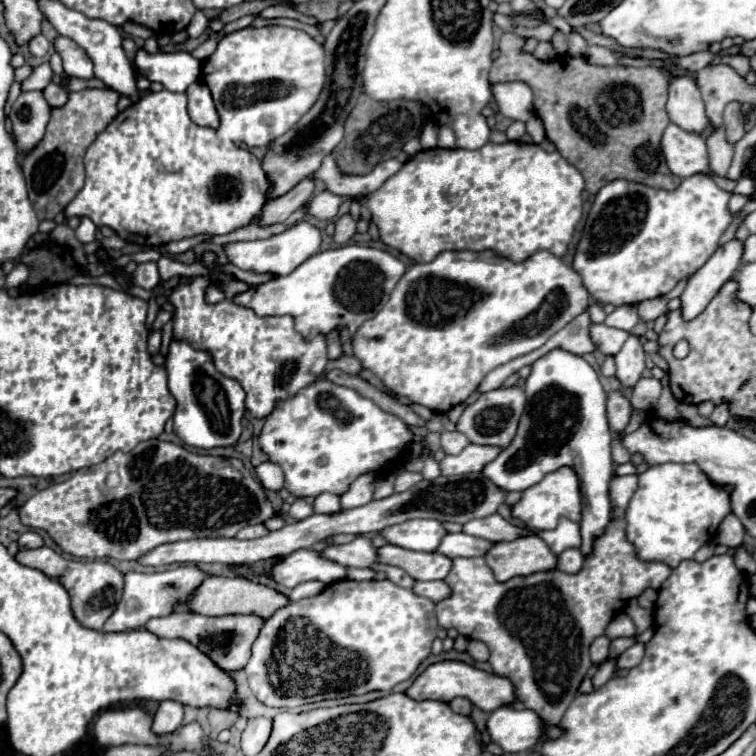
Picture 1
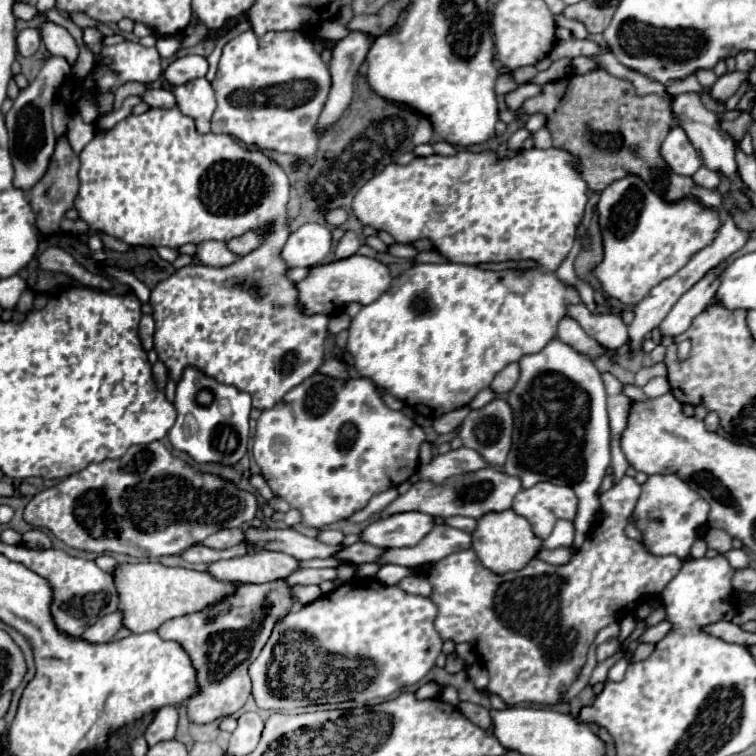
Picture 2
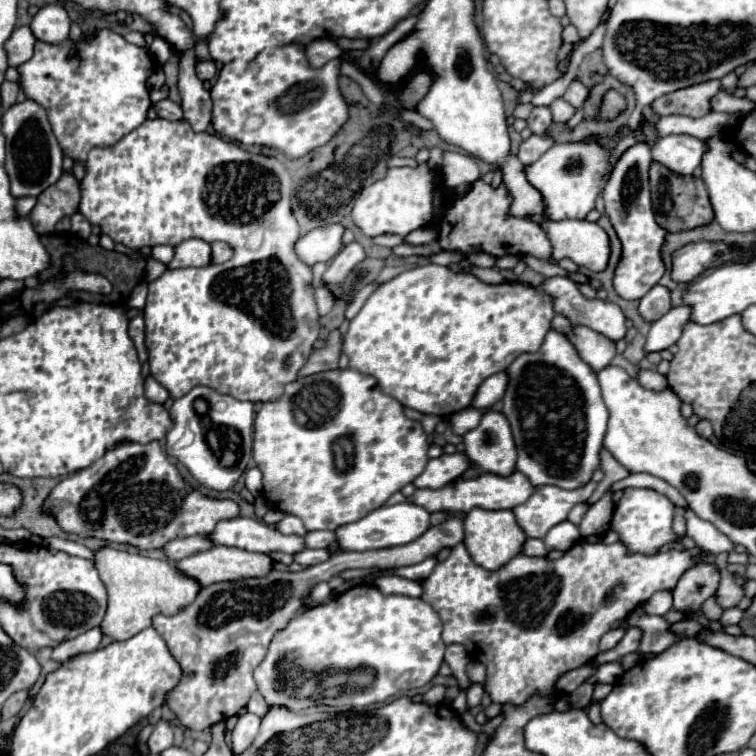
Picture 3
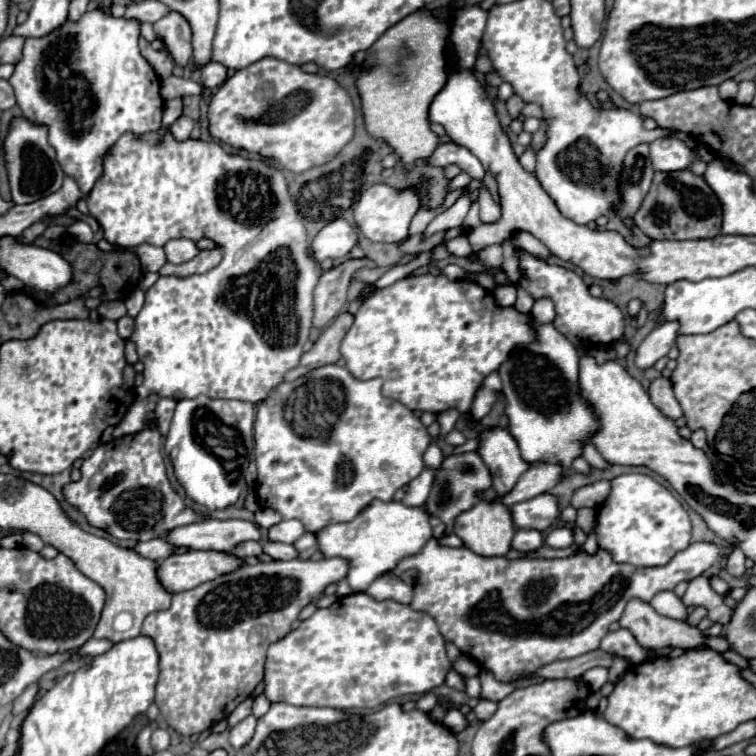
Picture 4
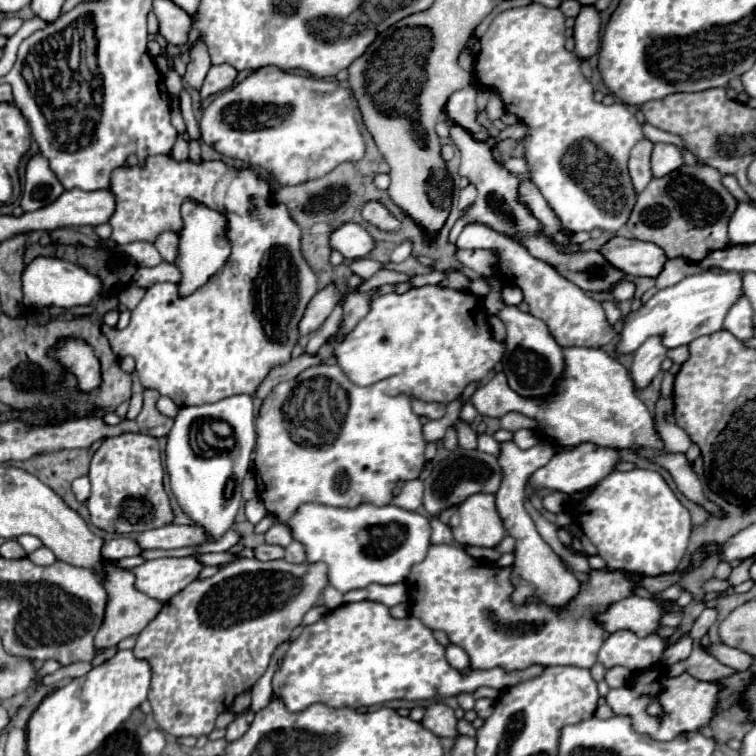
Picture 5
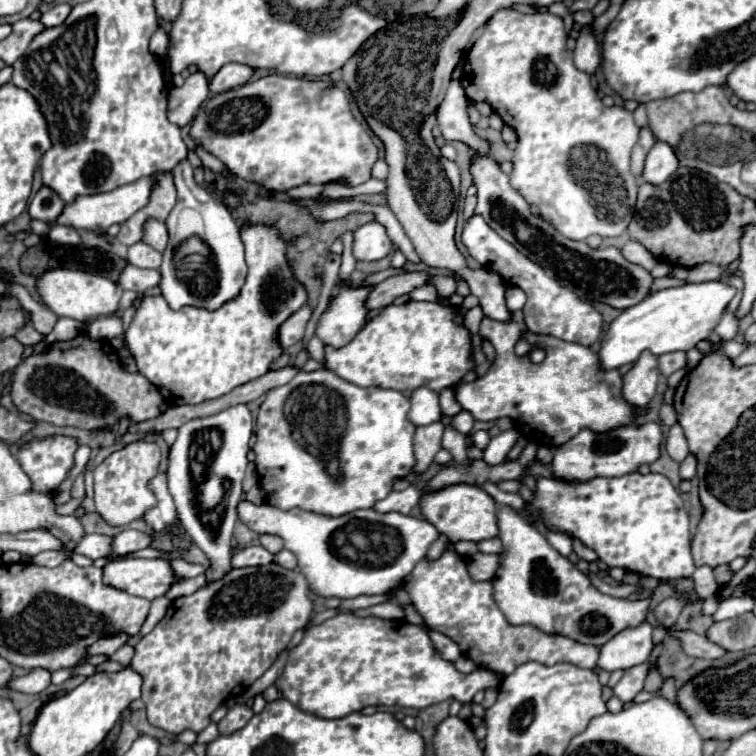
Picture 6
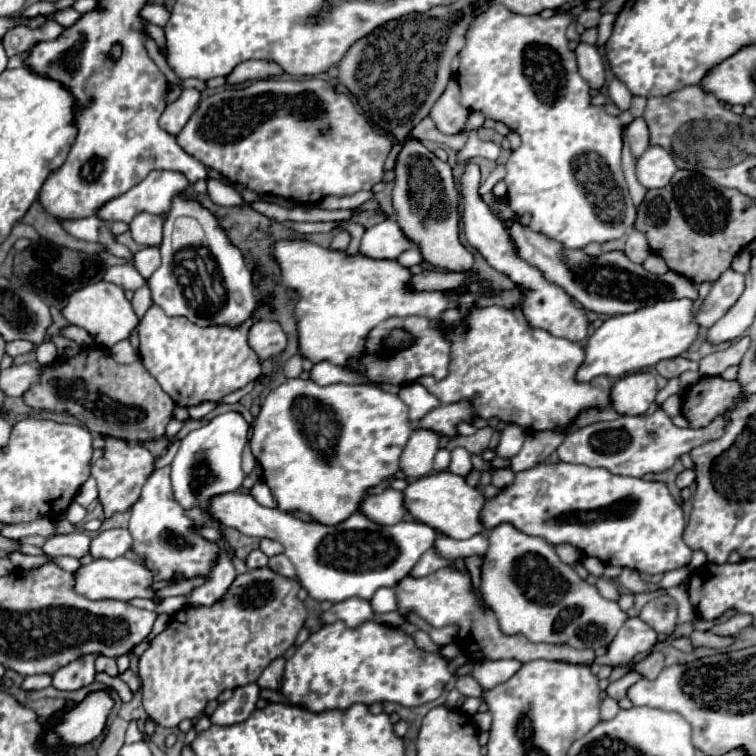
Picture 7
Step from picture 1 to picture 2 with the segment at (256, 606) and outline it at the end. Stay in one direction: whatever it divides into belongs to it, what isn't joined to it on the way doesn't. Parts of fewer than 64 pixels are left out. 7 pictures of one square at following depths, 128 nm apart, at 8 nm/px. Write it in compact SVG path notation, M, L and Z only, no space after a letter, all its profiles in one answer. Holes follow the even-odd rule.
M158 562L120 564L114 580L120 594L118 608L124 612L124 626L132 632L156 630L170 618L200 612L200 608L208 608L208 604L216 604L216 600L224 600L224 596L236 592L236 584L220 584L220 580L212 580L208 572L166 568Z

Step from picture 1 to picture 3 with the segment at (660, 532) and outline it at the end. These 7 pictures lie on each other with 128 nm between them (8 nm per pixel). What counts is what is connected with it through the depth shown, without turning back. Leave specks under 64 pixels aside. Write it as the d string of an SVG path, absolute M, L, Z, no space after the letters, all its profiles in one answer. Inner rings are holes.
M676 506L674 510L674 534L676 536L686 534L686 506Z

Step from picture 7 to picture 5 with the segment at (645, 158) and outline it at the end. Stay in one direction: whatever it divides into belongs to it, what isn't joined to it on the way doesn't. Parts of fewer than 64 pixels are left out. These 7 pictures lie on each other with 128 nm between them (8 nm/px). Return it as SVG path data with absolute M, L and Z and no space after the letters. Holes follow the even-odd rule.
M654 144L652 150L652 174L656 178L678 170L684 164L680 150L674 144Z

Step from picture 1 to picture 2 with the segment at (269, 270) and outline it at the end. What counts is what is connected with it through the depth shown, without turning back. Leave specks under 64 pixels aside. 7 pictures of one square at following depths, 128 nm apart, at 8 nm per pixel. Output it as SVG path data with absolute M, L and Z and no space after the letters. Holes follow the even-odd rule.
M304 224L288 236L280 256L288 268L298 268L298 266L310 268L326 258L326 254L330 252L330 244L332 244L332 234L326 226ZM216 240L200 242L196 256L198 256L200 262L206 264L206 266L228 266L228 264L234 264L236 260L240 260L240 256L236 256L236 254L226 246L226 242L216 242Z

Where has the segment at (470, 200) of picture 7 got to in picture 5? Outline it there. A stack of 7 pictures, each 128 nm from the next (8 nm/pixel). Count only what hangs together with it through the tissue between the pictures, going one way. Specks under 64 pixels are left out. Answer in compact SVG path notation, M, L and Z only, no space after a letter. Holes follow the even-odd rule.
M470 224L462 230L458 236L458 248L492 248L500 252L500 264L498 274L502 282L516 284L524 292L524 302L530 306L530 314L544 320L550 328L550 334L560 342L562 346L586 346L586 348L602 348L608 342L614 340L616 330L606 320L604 308L600 302L592 300L582 288L576 288L570 280L560 276L556 268L550 264L544 264L542 260L536 260L524 246L518 242L498 234L492 228Z

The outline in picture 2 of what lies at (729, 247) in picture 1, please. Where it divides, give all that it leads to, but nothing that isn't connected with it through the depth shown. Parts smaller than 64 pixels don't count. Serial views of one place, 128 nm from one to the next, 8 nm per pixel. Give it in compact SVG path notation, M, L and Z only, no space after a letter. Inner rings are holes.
M718 264L716 268L712 268L712 272L706 272L688 292L684 292L684 296L680 296L670 314L660 324L662 334L682 334L690 328L692 320L706 310L708 300L712 300L712 292L716 292L716 276L720 276L720 268L724 266Z

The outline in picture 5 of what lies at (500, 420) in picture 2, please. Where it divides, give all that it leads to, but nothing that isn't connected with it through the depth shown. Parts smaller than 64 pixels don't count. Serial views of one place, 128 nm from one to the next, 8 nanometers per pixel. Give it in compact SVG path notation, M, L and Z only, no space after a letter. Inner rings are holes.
M512 440L508 442L500 442L500 454L498 454L498 464L502 468L502 482L500 488L496 492L496 508L498 514L506 526L506 532L510 536L516 538L516 562L514 566L514 574L512 574L512 582L516 586L512 600L516 604L522 604L528 596L536 594L540 600L544 600L546 604L560 608L564 606L576 592L578 592L578 578L566 570L560 562L560 558L552 552L552 548L542 540L542 536L536 532L536 526L530 518L530 514L524 508L524 498L526 498L526 482L532 476L534 470L538 470L540 466L548 464L550 458L554 456L554 450L548 442L540 442L536 444L530 452L520 450Z

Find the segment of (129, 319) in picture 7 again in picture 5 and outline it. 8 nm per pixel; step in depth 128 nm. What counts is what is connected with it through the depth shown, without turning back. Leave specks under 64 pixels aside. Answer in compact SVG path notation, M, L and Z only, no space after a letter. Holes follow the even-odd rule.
M38 256L36 260L32 260L30 264L24 266L22 272L22 290L24 290L24 304L28 308L44 308L44 306L62 306L62 308L70 308L70 306L78 306L78 304L92 304L96 300L96 296L100 294L100 280L92 274L88 274L84 268L70 264L66 260L60 258L52 258L52 256Z

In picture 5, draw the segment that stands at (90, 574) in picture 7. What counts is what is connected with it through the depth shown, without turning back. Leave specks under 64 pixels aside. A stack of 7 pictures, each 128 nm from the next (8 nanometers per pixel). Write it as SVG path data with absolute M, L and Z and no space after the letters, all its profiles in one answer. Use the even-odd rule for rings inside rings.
M194 556L186 558L158 558L146 560L142 566L132 568L136 574L136 588L150 598L160 602L170 600L176 592L184 590L190 582L194 582L204 564L200 564Z

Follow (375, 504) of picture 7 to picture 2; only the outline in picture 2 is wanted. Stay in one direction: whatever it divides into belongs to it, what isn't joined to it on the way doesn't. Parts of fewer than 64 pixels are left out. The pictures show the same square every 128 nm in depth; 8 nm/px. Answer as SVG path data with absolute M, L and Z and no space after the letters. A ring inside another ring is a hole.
M458 448L450 450L446 454L436 456L430 464L420 466L418 474L422 480L432 480L432 482L442 482L450 476L464 474L464 472L474 472L480 468L488 468L490 464L472 448Z

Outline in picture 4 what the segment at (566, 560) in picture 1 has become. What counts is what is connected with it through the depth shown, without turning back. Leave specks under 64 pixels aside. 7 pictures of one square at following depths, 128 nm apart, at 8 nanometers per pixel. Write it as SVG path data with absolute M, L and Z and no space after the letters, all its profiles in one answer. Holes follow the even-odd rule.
M516 530L512 548L520 550L520 552L534 552L534 550L542 548L542 534L536 530Z

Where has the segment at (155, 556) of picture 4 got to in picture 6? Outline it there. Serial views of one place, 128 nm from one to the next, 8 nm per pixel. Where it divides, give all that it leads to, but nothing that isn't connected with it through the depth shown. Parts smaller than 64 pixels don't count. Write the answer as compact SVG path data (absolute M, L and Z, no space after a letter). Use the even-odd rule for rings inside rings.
M86 534L86 538L76 546L78 554L84 554L88 558L108 558L114 556L112 552L112 536L98 536L98 534Z

